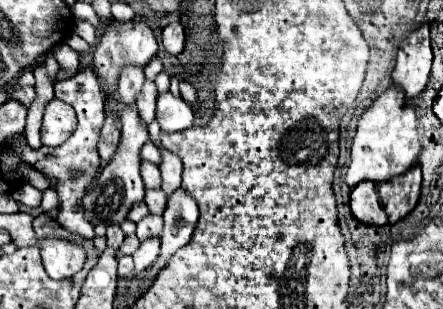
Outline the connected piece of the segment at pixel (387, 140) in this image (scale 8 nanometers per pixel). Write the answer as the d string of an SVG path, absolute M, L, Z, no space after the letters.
M390 86L382 96L374 100L374 104L362 114L356 130L356 138L352 142L352 162L348 166L344 182L354 188L364 180L386 182L394 176L404 174L418 162L422 152L422 144L418 140L416 130L416 112L414 106L406 102L406 96Z

